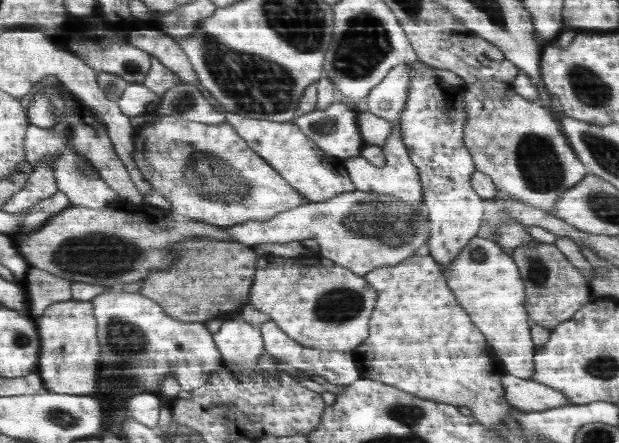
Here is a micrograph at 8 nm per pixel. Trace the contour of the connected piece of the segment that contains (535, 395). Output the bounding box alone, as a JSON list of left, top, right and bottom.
[501,373,571,413]

